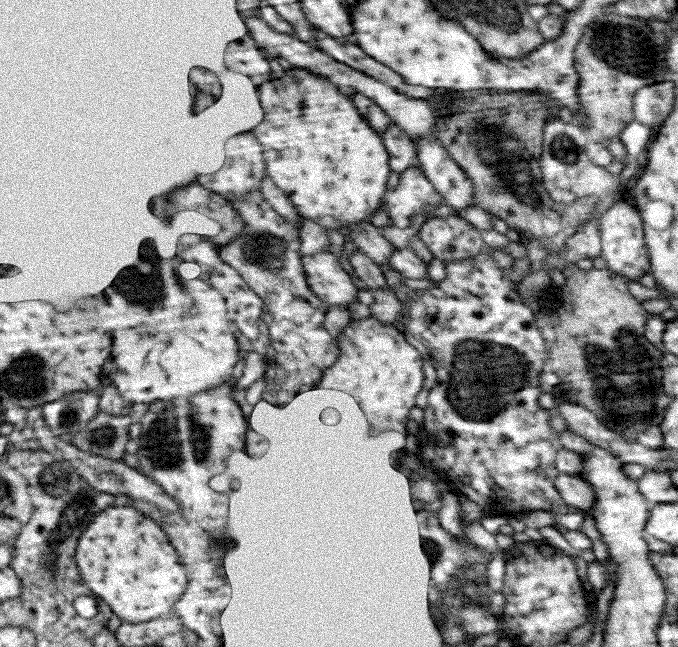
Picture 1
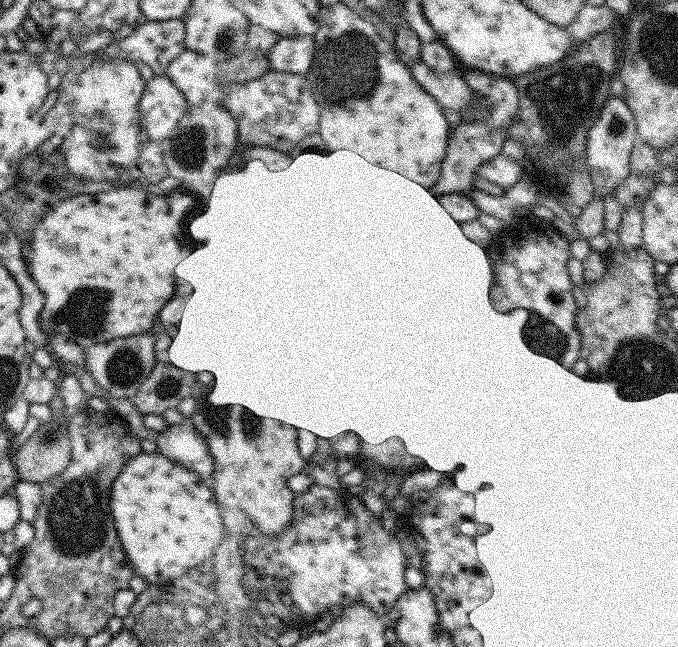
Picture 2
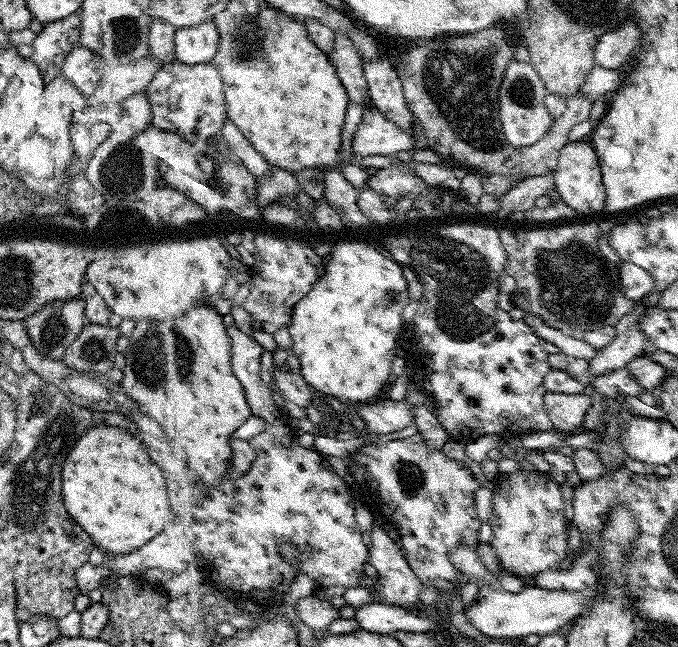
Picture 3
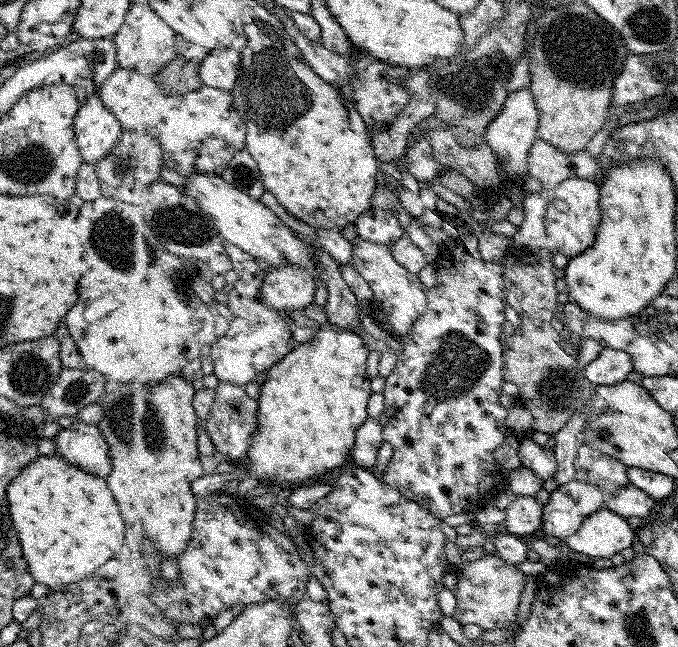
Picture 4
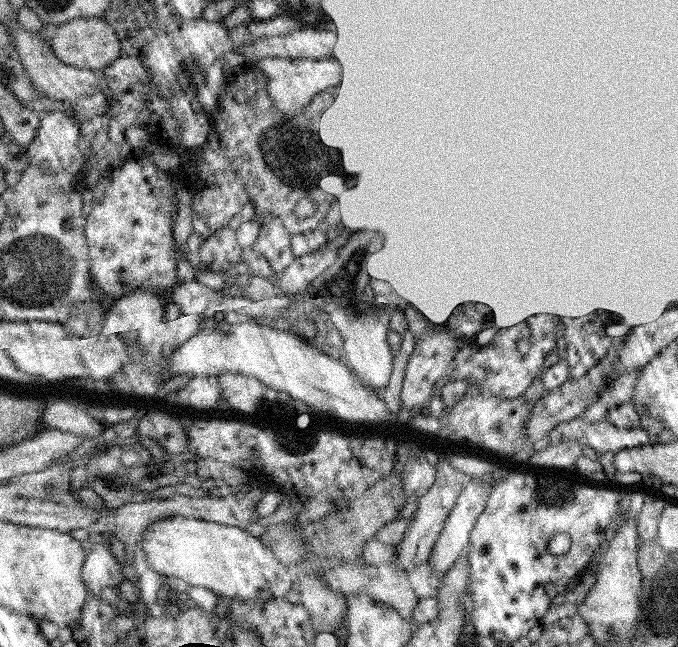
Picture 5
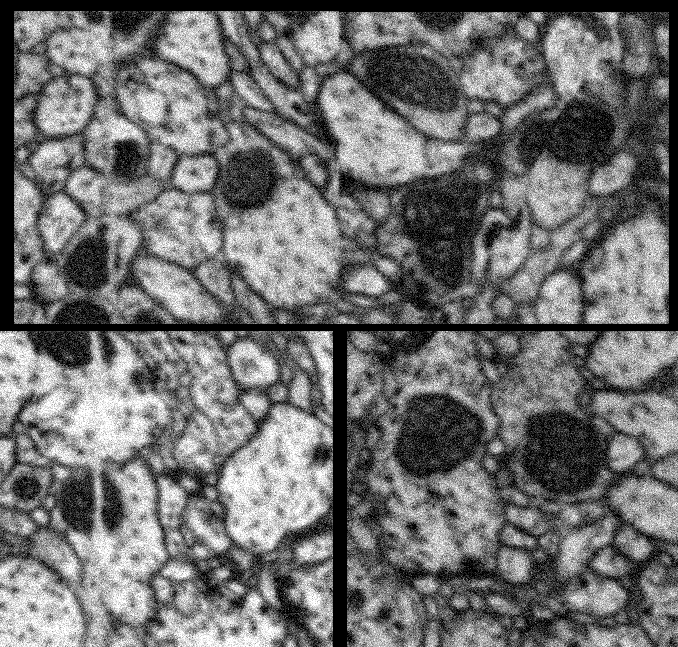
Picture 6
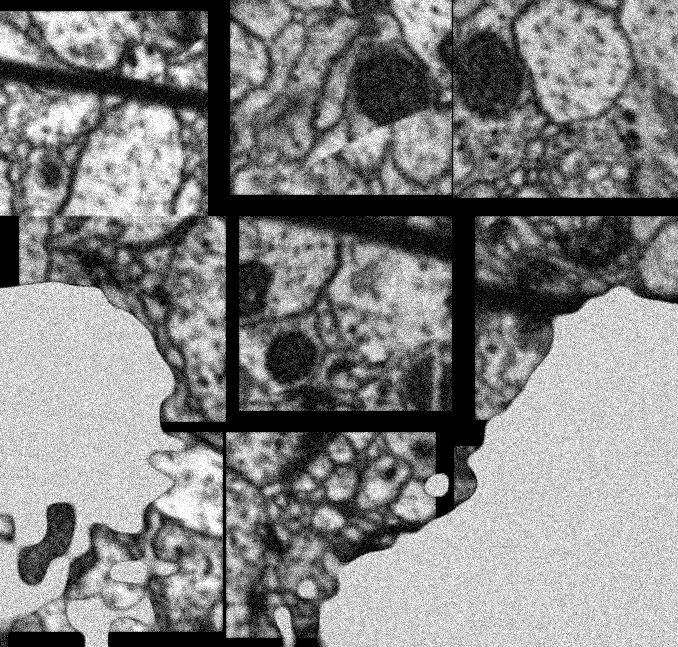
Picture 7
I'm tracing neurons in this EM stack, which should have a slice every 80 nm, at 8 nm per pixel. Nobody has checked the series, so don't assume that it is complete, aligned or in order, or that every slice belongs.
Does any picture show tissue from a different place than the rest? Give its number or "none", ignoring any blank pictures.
5

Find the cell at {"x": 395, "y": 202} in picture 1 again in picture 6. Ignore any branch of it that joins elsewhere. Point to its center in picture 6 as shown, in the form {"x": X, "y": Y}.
{"x": 362, "y": 279}

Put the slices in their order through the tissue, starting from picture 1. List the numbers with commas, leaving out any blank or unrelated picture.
1, 3, 6, 2, 4, 7

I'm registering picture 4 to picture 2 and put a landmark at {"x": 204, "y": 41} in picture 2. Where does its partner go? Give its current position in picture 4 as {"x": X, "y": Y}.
{"x": 135, "y": 58}

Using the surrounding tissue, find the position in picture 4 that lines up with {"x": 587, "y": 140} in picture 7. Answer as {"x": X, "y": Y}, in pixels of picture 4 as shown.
{"x": 73, "y": 603}

